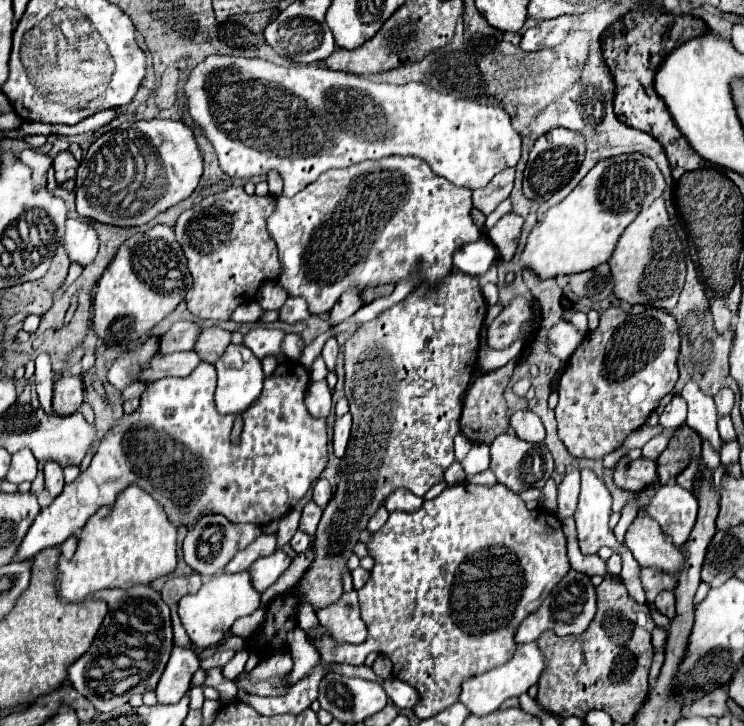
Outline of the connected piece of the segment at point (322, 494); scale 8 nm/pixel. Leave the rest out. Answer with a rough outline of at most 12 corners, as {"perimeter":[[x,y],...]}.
{"perimeter":[[317,480],[313,488],[315,504],[325,508],[333,496],[327,480]]}

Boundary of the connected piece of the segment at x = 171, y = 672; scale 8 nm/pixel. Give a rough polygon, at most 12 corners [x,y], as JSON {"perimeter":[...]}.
{"perimeter":[[173,646],[157,684],[161,704],[179,702],[199,668],[195,650]]}

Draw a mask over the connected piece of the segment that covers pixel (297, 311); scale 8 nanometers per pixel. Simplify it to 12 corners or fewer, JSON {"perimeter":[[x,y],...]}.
{"perimeter":[[287,298],[279,320],[291,324],[309,318],[305,300]]}

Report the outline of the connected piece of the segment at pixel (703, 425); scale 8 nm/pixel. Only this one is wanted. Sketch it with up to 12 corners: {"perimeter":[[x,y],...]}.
{"perimeter":[[691,380],[681,396],[687,402],[685,424],[705,438],[717,452],[717,412]]}

